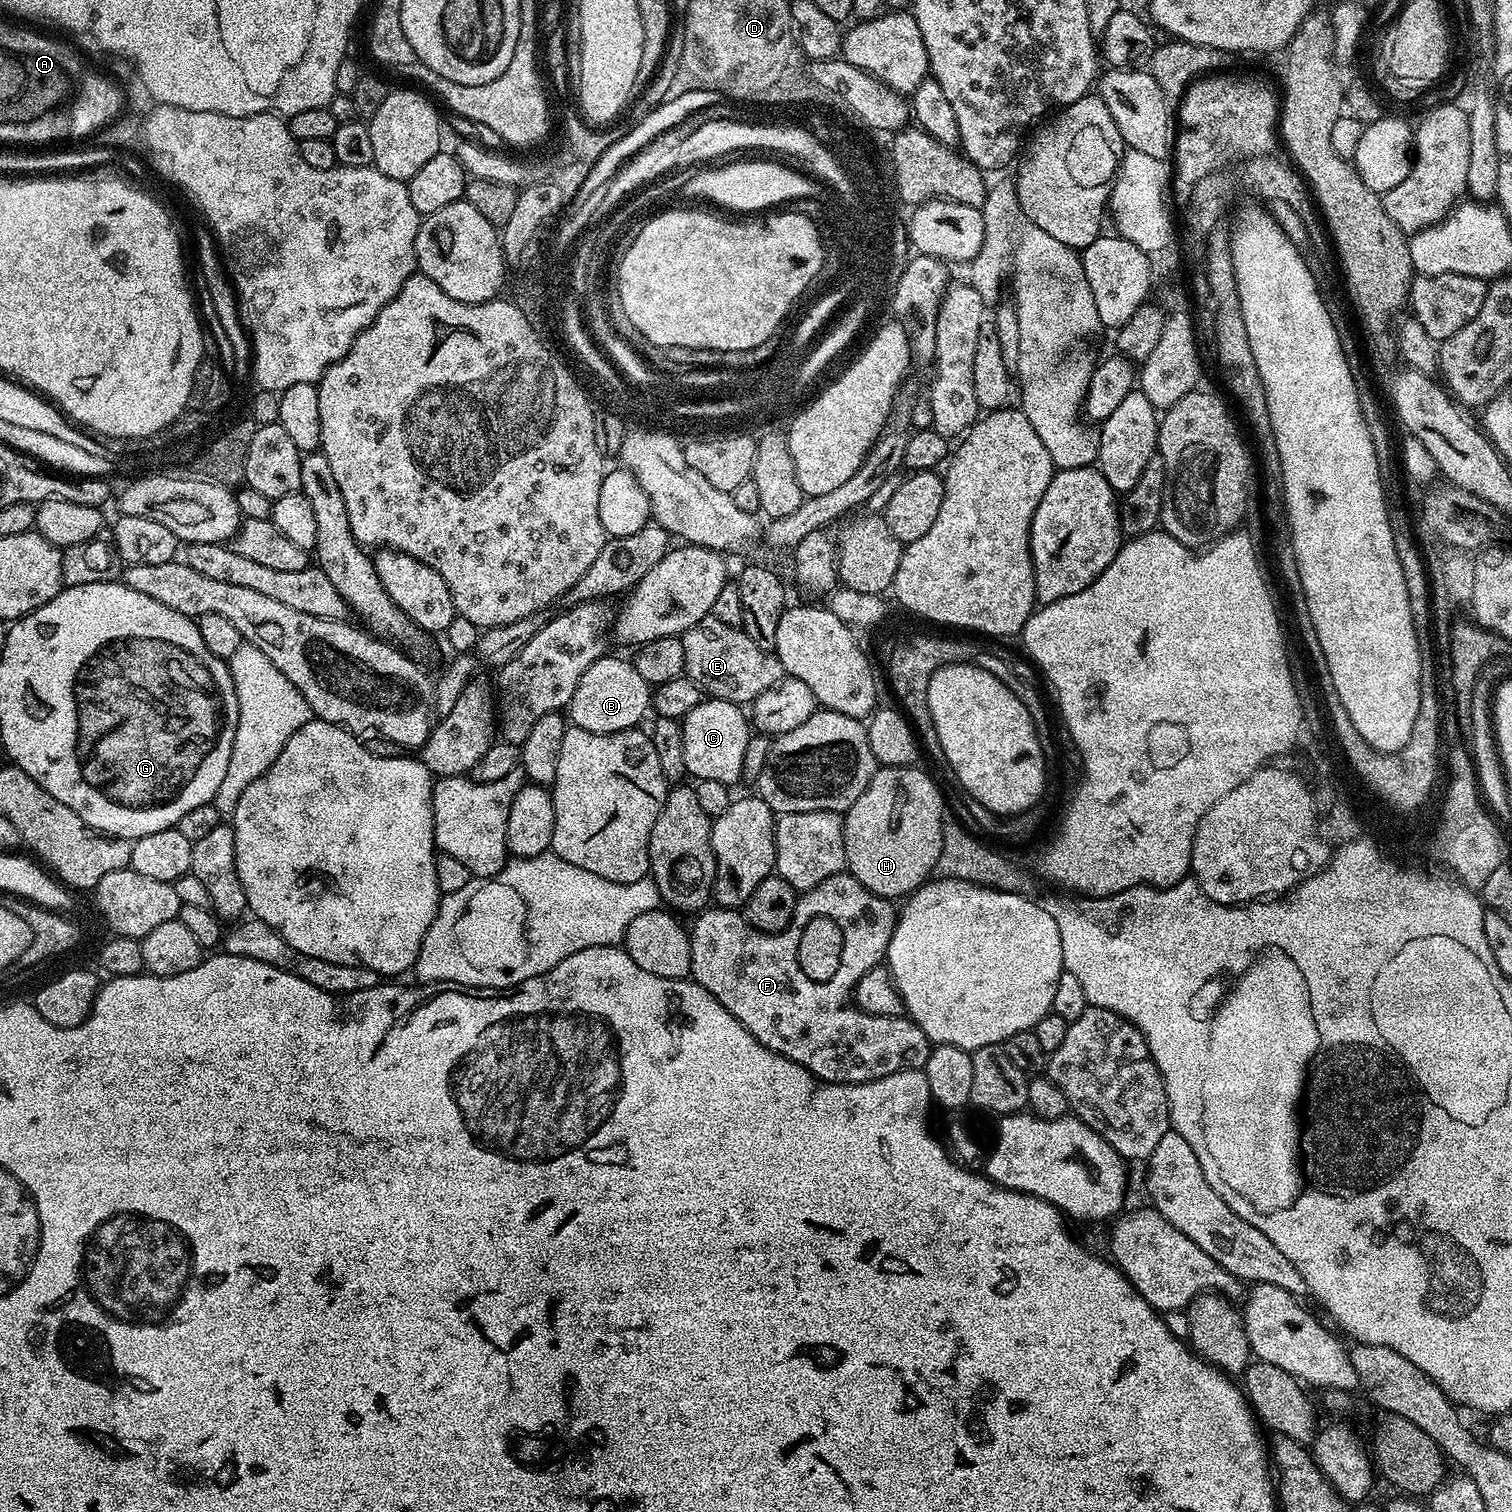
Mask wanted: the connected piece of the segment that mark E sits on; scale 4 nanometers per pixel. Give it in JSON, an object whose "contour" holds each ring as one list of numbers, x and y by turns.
{"contour":[[712,615,702,618,702,622,684,632,682,650,686,652,684,675,699,686,701,693,741,706,751,705,762,690,768,690,786,675,775,651,763,652,744,633,743,627,731,628]]}

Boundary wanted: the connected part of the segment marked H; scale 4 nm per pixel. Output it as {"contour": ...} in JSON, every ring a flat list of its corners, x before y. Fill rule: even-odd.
{"contour":[[877,767,858,802,843,813,846,868,866,890,889,898,907,897,936,872,946,823,940,788,920,769]]}

